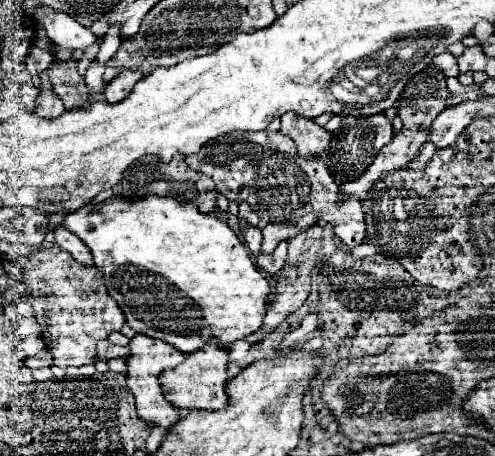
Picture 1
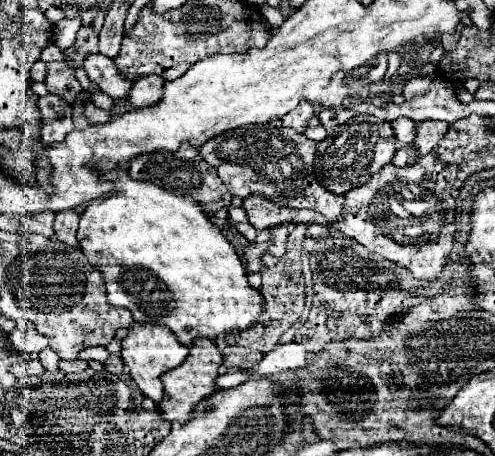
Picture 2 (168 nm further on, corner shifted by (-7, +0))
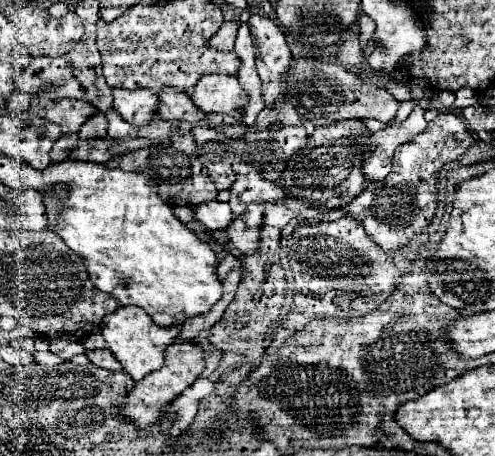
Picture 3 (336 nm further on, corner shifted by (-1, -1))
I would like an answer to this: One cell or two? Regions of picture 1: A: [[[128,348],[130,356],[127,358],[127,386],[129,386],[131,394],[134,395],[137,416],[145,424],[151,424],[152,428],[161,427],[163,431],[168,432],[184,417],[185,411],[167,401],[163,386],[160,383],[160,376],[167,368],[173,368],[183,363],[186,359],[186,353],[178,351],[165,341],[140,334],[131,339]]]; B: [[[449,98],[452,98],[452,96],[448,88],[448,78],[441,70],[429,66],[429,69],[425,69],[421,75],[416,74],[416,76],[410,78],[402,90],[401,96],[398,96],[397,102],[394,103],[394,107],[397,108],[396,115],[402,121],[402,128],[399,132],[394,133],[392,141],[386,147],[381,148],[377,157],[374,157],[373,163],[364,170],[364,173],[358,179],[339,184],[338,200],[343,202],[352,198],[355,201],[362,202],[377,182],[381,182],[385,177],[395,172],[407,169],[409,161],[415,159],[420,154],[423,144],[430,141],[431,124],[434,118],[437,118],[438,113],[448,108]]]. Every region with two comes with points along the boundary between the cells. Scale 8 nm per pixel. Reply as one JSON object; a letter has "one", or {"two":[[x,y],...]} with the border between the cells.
{"A":"one","B":"one"}

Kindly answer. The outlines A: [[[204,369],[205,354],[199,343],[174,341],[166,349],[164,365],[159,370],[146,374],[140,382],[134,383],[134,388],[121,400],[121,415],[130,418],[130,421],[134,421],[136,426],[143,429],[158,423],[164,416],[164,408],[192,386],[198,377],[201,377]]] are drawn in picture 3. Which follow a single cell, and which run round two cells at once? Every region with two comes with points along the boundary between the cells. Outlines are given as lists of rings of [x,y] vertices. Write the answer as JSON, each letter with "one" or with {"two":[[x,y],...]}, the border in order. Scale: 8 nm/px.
{"A":"one"}

